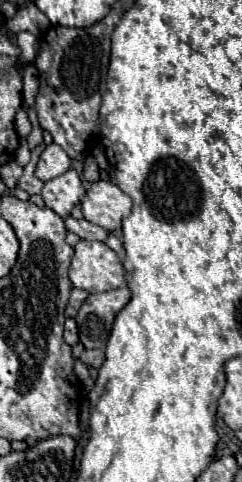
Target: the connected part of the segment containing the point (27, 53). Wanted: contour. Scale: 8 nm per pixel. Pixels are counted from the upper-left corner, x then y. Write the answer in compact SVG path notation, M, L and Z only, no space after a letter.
M18 32L16 38L18 38L18 46L22 48L20 60L22 60L24 64L32 62L34 56L36 56L36 52L38 52L38 40L36 40L36 36L30 34L30 32Z

